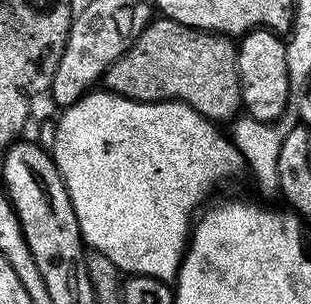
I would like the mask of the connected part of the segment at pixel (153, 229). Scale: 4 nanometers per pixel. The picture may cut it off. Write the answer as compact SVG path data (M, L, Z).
M91 90L76 104L62 109L63 117L55 128L55 145L50 145L49 151L54 159L57 170L69 190L69 198L73 202L73 210L77 214L79 229L83 235L84 245L88 249L105 254L109 262L119 267L120 273L132 276L148 276L168 282L174 281L179 274L179 267L183 261L183 253L189 247L189 237L193 231L193 221L197 213L204 207L203 199L214 190L218 184L231 180L240 171L244 171L243 155L235 149L234 143L226 135L218 132L212 121L206 120L197 110L176 100L163 100L160 104L146 104L140 100L127 100L124 96L106 90Z

